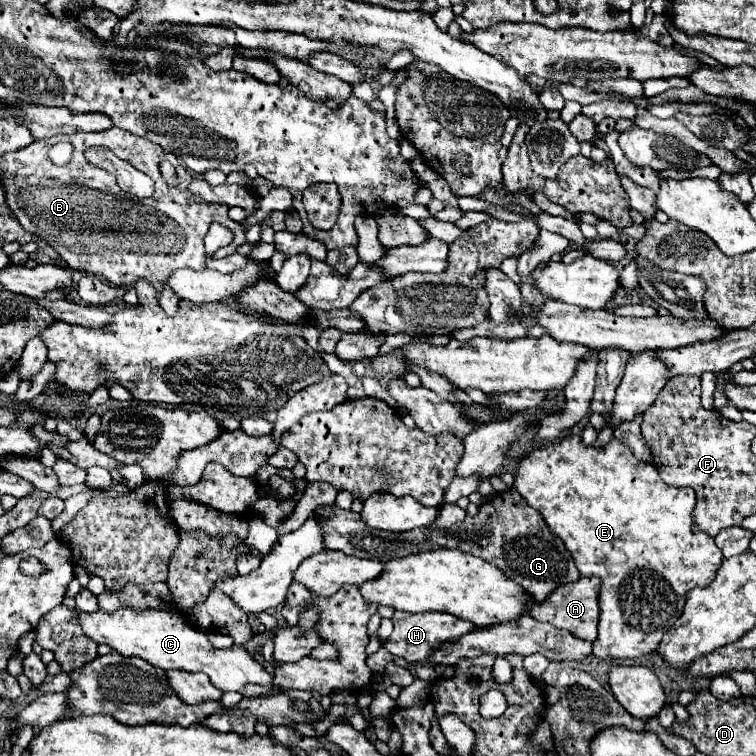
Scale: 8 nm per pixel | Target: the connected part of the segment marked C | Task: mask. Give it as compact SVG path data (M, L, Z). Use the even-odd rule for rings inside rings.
M119 609L115 615L107 615L105 611L97 613L79 613L79 623L87 637L91 637L97 643L105 643L111 649L127 655L127 657L141 657L153 667L159 667L163 671L187 671L187 673L205 673L211 683L219 691L237 691L245 699L263 697L271 691L283 691L273 685L273 673L267 673L245 647L231 647L227 651L215 649L207 635L201 631L195 631L179 613L167 613L167 611L131 611L131 609Z

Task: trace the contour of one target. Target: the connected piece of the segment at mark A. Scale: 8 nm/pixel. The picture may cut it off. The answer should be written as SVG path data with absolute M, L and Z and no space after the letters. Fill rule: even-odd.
M581 577L577 583L567 583L559 589L555 589L535 611L531 611L531 617L537 621L551 623L555 627L561 627L565 631L571 631L571 635L595 641L597 639L597 623L599 623L599 577Z

